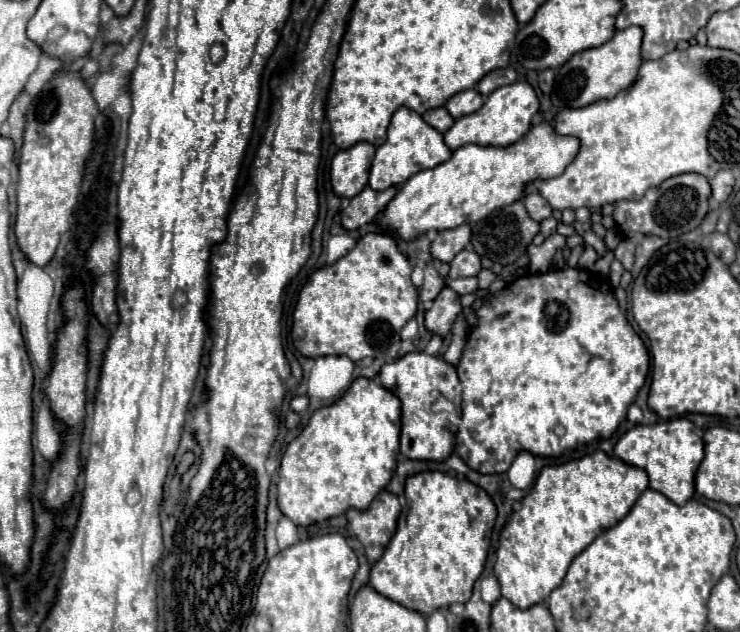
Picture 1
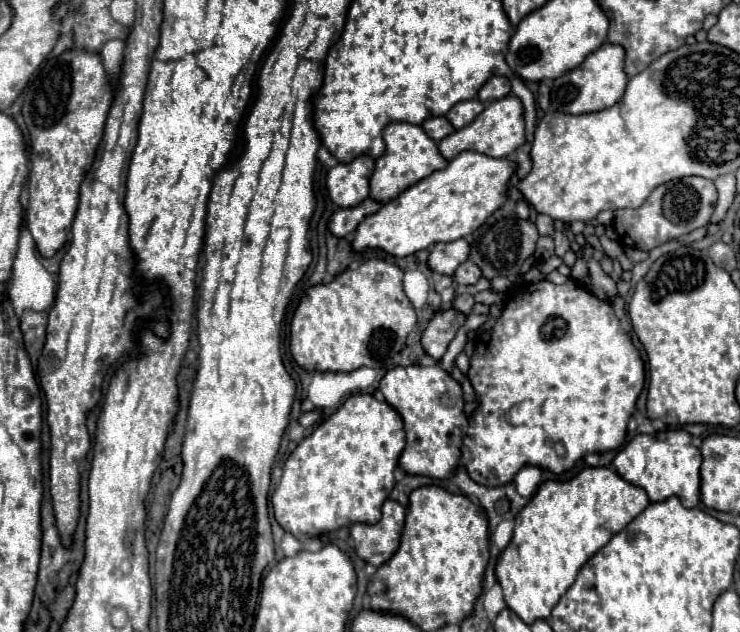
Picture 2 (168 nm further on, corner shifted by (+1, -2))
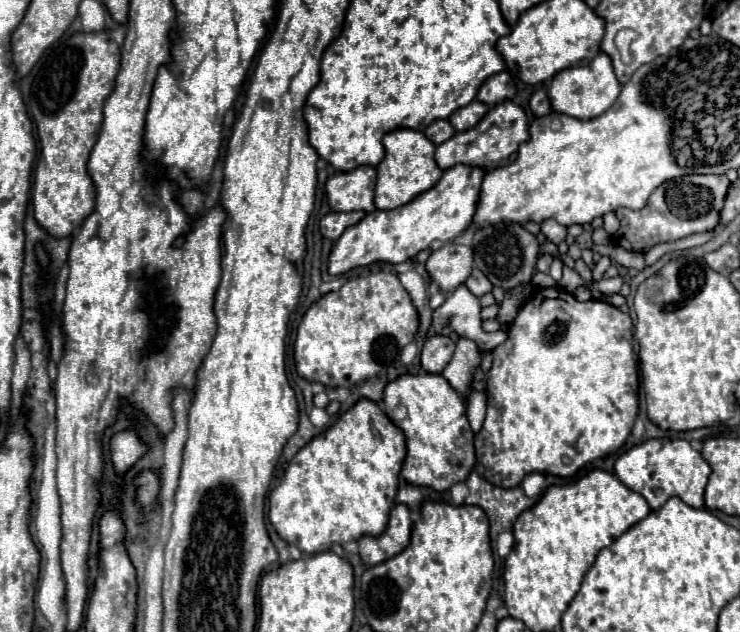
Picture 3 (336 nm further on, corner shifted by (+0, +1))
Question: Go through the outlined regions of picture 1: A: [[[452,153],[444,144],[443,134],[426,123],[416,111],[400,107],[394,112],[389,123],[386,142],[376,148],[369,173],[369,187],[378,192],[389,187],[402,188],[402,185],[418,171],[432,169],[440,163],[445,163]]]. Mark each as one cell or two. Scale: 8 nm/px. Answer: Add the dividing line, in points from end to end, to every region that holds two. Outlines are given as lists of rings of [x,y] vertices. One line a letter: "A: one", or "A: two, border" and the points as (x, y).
A: one

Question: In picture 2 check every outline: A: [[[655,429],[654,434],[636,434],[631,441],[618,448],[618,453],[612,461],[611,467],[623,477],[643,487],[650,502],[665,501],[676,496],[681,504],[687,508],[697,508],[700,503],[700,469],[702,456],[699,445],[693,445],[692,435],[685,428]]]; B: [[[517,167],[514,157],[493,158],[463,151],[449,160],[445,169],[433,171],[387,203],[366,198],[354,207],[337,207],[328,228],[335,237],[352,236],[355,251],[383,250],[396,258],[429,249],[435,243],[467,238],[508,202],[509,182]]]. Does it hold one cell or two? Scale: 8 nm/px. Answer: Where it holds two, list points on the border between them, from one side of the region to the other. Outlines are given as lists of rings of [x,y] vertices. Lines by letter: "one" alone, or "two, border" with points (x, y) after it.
A: one
B: two, border (381, 203), (374, 212), (368, 214), (359, 223), (352, 235)

